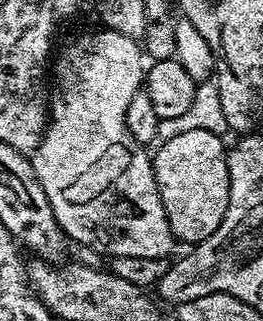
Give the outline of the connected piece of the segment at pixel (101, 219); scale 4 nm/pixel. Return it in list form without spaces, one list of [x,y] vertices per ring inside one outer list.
[[[102,28],[86,32],[71,44],[57,49],[52,60],[52,91],[48,96],[48,127],[40,146],[32,154],[34,173],[48,194],[52,214],[71,241],[83,244],[94,252],[103,252],[106,258],[167,259],[176,247],[168,226],[166,211],[158,193],[151,153],[137,144],[126,125],[128,102],[144,84],[144,53],[139,41],[132,36]]]

